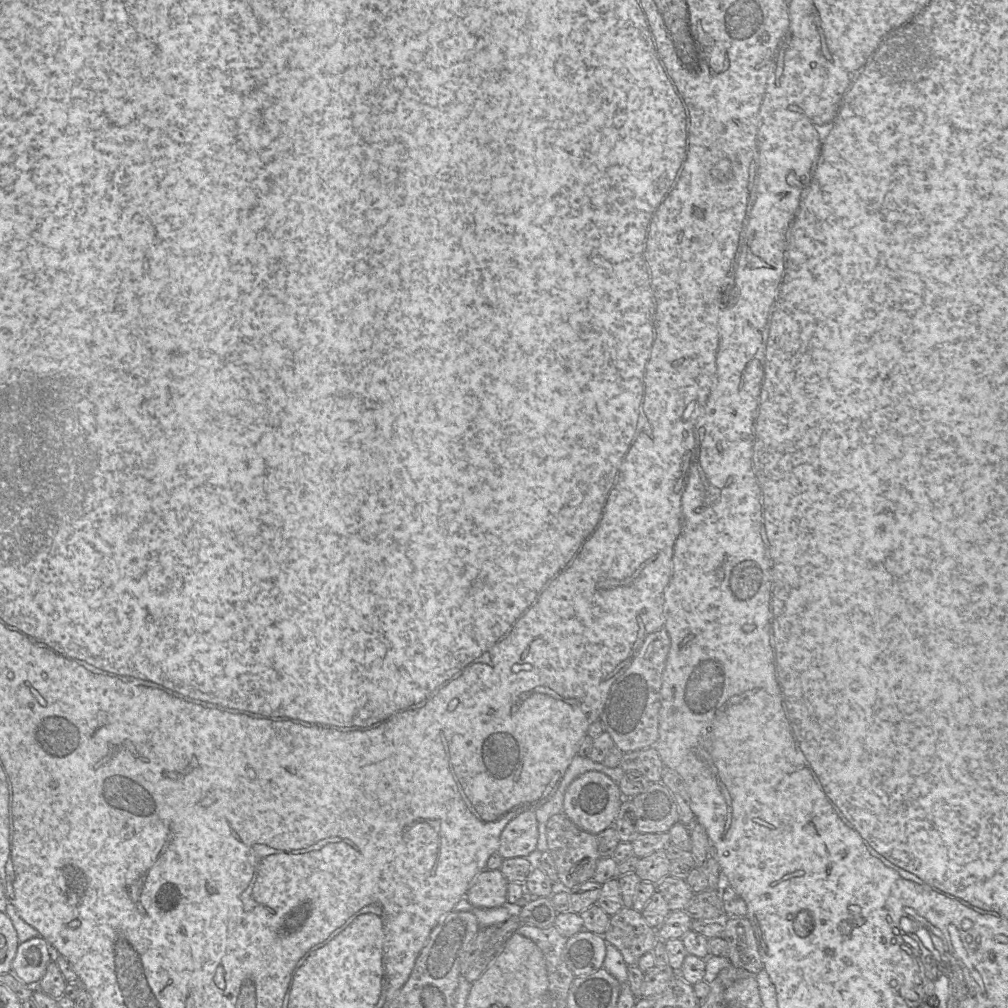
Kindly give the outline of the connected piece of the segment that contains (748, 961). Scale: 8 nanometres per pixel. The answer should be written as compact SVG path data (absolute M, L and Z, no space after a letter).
M724 917L723 921L723 938L729 945L730 964L756 975L763 969L763 962L750 920L747 917Z

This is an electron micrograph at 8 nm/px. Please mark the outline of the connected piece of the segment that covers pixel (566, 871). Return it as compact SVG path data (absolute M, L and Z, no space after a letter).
M563 812L549 818L546 832L548 851L556 866L559 886L569 890L591 880L600 859L596 835L580 829Z

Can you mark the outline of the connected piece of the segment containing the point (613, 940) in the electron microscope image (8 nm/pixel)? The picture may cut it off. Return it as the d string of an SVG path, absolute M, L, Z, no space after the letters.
M623 907L610 917L603 937L619 950L628 966L637 965L642 955L653 951L659 940L657 929L647 923L641 912Z

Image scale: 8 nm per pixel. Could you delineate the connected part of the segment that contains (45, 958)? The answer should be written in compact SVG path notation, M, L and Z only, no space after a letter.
M41 936L19 943L12 962L11 972L23 983L37 987L46 972L47 965L60 954Z

